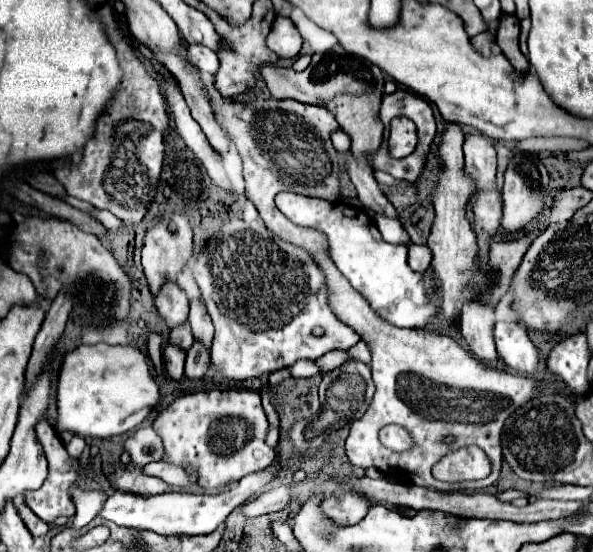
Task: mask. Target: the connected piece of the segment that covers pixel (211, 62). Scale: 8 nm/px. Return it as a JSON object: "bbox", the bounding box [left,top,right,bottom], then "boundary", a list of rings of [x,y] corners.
{"bbox":[188,45,220,75],"boundary":[[[190,45],[188,47],[188,53],[190,53],[190,61],[206,75],[214,75],[218,69],[220,69],[220,61],[218,61],[218,55],[214,51],[210,51],[208,47],[202,47],[202,45]]]}

